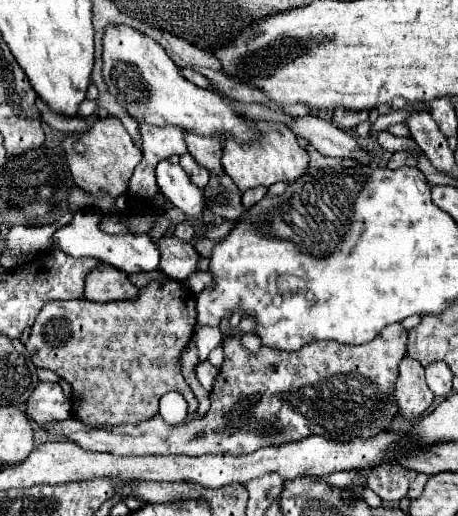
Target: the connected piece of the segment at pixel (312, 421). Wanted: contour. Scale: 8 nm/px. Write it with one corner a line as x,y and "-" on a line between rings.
387,325
367,345
339,345
335,341
311,343
299,351
281,353
275,349
261,347
257,353
249,353
241,345
241,335
233,331
233,337
225,341
225,363
215,379
211,391
211,409
205,417
197,421
185,421
171,427
157,415
151,421
137,425
99,425
91,427
77,417
67,417
67,421
55,421
55,425
45,425
45,431
55,437
65,437
87,451
107,451
113,455
207,455
207,453
231,453
243,455
253,453
261,447
275,447
289,441
299,441
309,435
323,435
333,441
351,441
355,437
369,439
383,429
391,429
397,417
397,407
393,401
393,387
397,381
397,365
407,351
407,331
401,325

